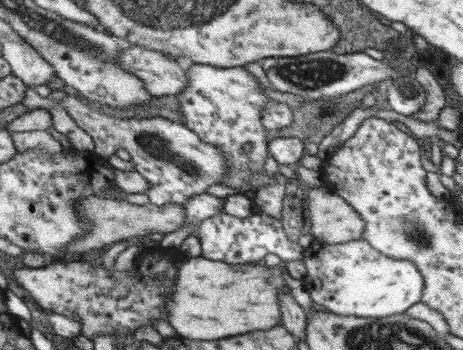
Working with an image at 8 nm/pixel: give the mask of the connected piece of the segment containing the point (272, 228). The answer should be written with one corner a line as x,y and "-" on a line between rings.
259,209
246,219
238,219
224,212
220,215
210,215
199,223
195,235
199,239
203,258
232,265
261,263
266,253
274,253
284,261
300,260
303,253
298,243
288,240
284,235
282,223
278,219
268,217

